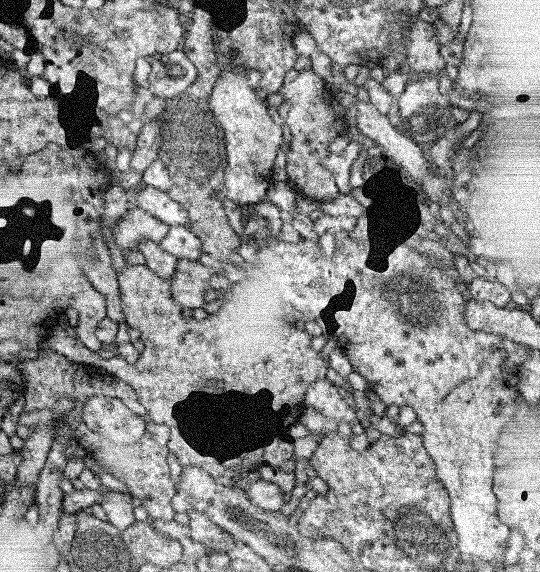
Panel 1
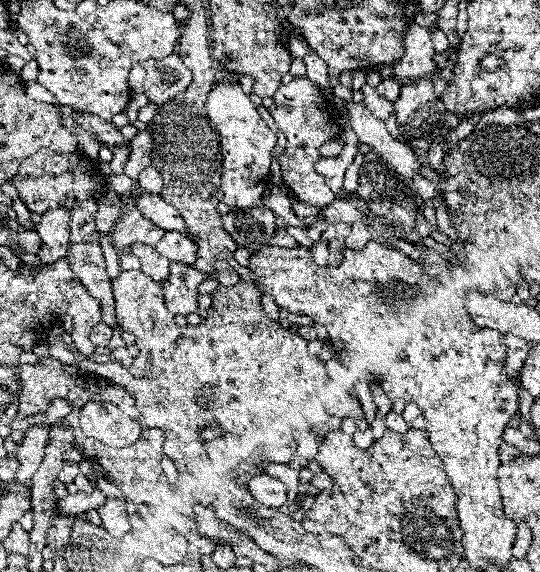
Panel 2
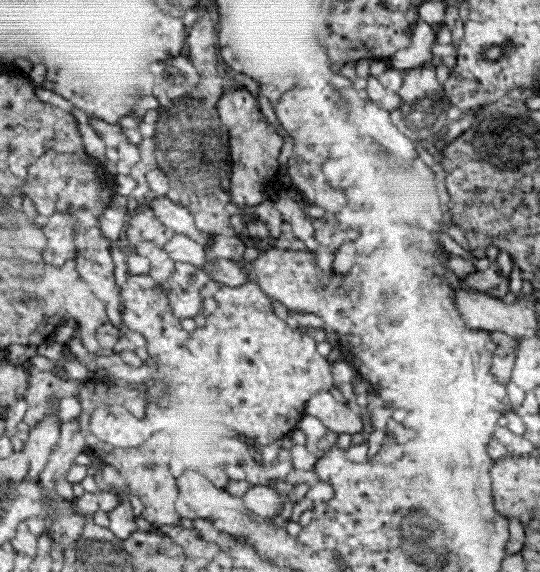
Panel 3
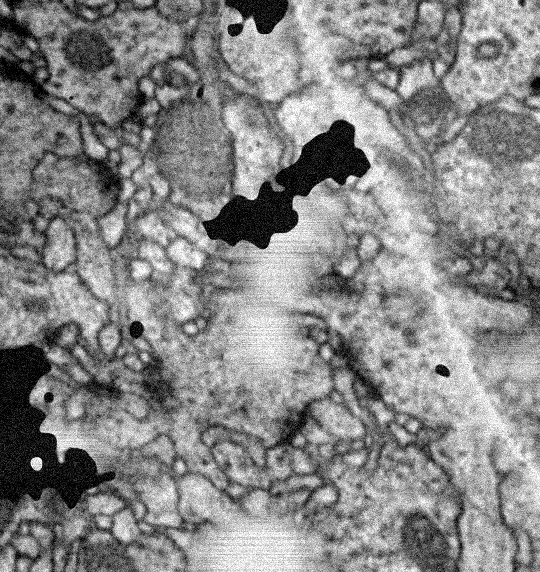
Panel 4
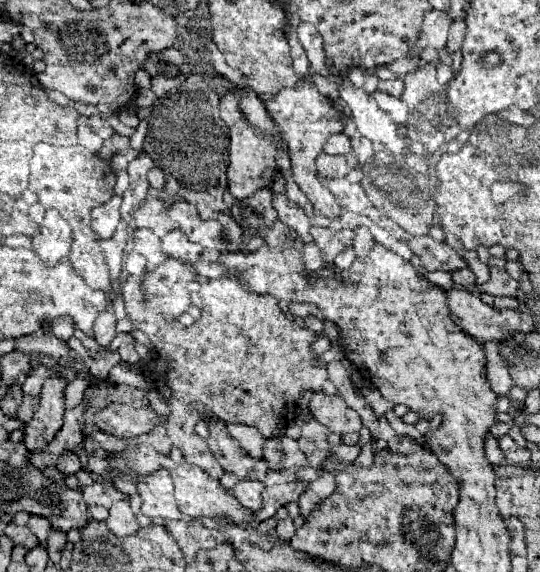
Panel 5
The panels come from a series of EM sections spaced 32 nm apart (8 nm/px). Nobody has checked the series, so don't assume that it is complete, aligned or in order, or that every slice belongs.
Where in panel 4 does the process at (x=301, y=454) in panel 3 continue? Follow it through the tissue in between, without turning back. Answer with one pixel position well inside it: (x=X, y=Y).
(x=301, y=465)

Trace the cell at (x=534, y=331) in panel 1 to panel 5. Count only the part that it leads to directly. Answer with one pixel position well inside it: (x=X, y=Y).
(x=478, y=320)

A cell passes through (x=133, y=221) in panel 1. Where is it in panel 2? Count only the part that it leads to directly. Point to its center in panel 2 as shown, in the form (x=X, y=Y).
(x=134, y=226)

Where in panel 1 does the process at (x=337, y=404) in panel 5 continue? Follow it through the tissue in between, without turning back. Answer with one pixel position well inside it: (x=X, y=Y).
(x=322, y=395)

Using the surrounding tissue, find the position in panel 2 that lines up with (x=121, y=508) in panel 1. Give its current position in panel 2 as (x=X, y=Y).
(x=116, y=513)

